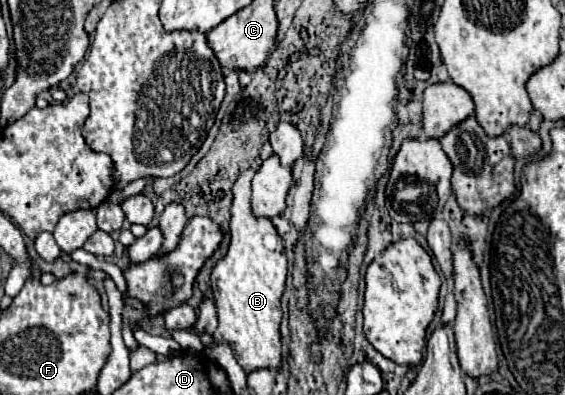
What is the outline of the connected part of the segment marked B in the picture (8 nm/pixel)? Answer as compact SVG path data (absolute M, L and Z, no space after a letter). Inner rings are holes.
M245 170L237 182L233 184L233 206L231 206L231 244L229 252L223 260L217 262L211 274L213 294L215 294L215 306L219 316L219 328L215 330L213 338L217 344L229 344L235 360L241 364L241 368L249 374L253 370L277 370L281 366L281 334L279 324L283 318L281 312L281 296L285 292L285 280L287 280L287 258L283 254L283 240L277 234L275 226L267 218L255 218L251 212L251 180L255 176L255 170Z

